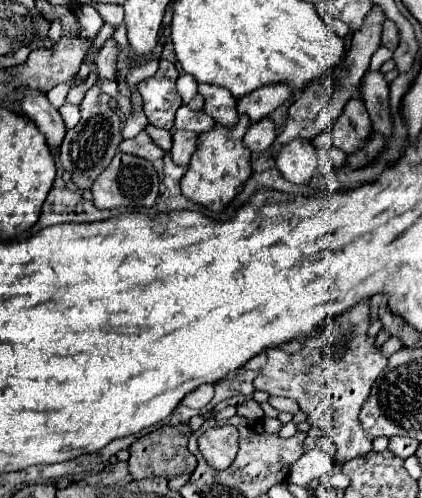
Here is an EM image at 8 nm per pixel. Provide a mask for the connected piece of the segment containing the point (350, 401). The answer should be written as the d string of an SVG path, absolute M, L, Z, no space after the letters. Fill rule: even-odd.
M369 302L355 304L349 308L349 312L343 312L341 316L331 316L327 322L323 322L317 332L305 338L303 346L295 354L287 354L281 348L267 350L267 364L261 368L261 372L255 378L255 388L265 390L271 396L285 396L297 400L299 408L307 414L307 422L311 426L323 428L327 436L337 444L337 462L345 464L347 460L365 456L373 450L373 436L369 436L359 422L359 410L369 398L369 390L375 382L375 378L387 368L387 356L381 352L381 346L375 344L373 336L367 336L367 330L371 326L371 306Z

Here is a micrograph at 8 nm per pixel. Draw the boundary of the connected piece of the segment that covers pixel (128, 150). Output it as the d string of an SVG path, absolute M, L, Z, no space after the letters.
M141 132L139 136L125 140L119 144L119 150L125 154L133 154L133 156L141 156L149 162L161 162L163 160L163 150L151 140L151 136L147 132Z

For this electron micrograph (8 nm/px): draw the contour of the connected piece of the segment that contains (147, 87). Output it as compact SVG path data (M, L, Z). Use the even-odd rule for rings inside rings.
M159 60L159 70L151 78L137 84L137 90L143 96L145 114L157 128L171 130L175 112L183 104L175 88L177 76L179 72L169 60Z

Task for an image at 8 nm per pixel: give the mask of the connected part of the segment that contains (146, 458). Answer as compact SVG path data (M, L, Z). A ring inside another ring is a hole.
M177 424L177 426L163 426L155 432L149 432L149 434L141 436L129 448L129 452L131 452L131 458L129 458L131 476L135 480L141 480L141 478L149 478L149 476L173 478L173 476L179 476L179 474L193 474L193 470L197 466L197 460L187 450L189 434L191 434L189 424Z

